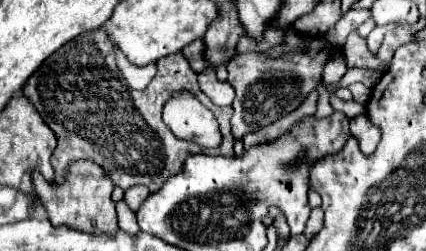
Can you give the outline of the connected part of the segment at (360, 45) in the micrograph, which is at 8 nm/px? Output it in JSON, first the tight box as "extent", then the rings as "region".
{"extent":[342,31,390,73],"region":[[[358,31],[348,35],[346,45],[342,47],[342,55],[348,67],[362,67],[362,69],[378,71],[378,73],[384,73],[390,67],[390,63],[380,63],[380,59],[376,59],[376,55],[368,49],[366,39],[360,37]]]}

